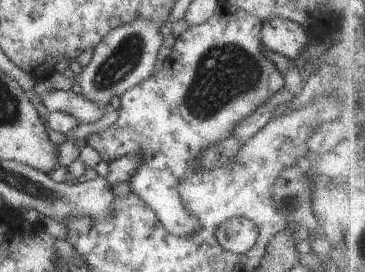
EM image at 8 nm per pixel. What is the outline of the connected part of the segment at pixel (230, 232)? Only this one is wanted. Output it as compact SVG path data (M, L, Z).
M234 216L217 228L216 237L224 249L234 254L244 254L255 245L258 228L251 220Z

